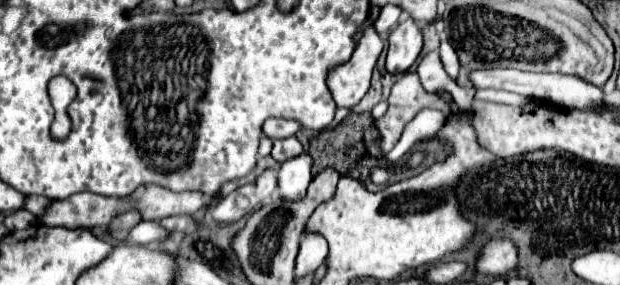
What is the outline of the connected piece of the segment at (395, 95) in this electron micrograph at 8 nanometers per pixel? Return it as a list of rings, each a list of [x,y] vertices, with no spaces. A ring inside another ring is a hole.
[[[415,72],[403,74],[391,88],[389,110],[385,112],[383,118],[379,118],[375,122],[377,132],[379,132],[377,142],[379,142],[381,154],[387,154],[397,144],[405,124],[409,120],[413,120],[417,116],[417,112],[423,108],[437,108],[437,110],[445,112],[445,116],[457,112],[455,104],[445,106],[445,102],[439,96],[427,92],[421,86],[419,76]]]

